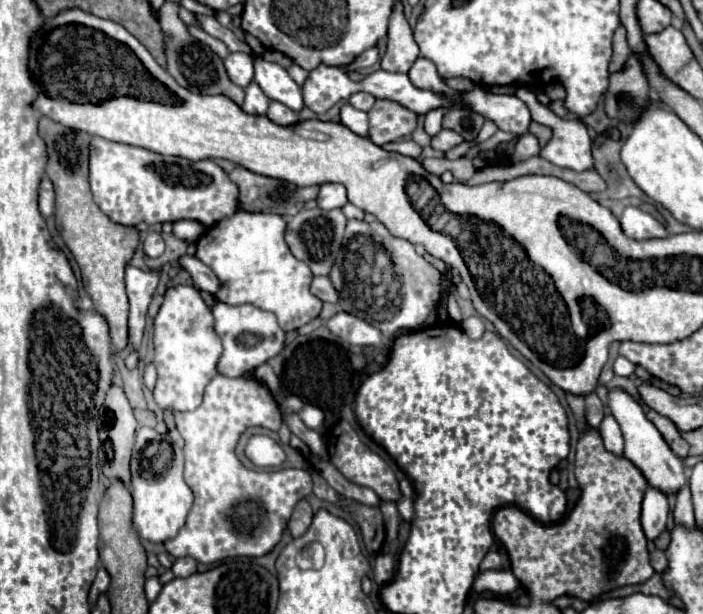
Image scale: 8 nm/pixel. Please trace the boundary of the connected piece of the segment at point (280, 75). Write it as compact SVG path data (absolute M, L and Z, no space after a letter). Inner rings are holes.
M256 57L254 61L254 81L260 85L260 89L274 101L284 103L292 111L300 111L304 107L300 87L292 81L292 77L286 73L284 67L278 63L268 63L262 57Z

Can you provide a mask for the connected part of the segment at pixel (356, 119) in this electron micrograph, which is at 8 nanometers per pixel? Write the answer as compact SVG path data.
M350 103L342 105L342 109L340 109L340 121L350 131L354 131L356 135L362 135L362 137L368 135L368 115L364 111L354 109Z

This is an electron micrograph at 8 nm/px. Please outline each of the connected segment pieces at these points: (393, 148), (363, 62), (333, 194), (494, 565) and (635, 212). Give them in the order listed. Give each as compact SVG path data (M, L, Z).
M413 140L387 143L383 145L382 148L386 149L386 151L400 153L415 159L417 159L422 152L422 148Z
M372 47L368 51L364 51L352 65L350 69L364 69L364 67L372 67L378 61L378 47Z
M326 183L326 185L322 185L320 193L316 197L316 203L324 211L332 211L332 209L342 207L344 203L348 203L344 185L338 185L338 183Z
M490 551L484 561L480 563L480 571L504 571L504 569L510 569L510 563L508 563L508 557L502 555L502 553L496 553L496 551Z
M626 207L620 217L620 225L622 231L632 239L658 239L668 235L660 221L638 207Z

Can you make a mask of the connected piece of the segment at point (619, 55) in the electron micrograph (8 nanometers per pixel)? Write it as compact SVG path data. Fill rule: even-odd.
M622 25L616 29L612 45L614 45L614 55L612 55L612 61L610 61L610 73L620 71L624 67L624 63L628 61L630 53L632 53L630 47L628 47L628 41L626 41L626 29Z

